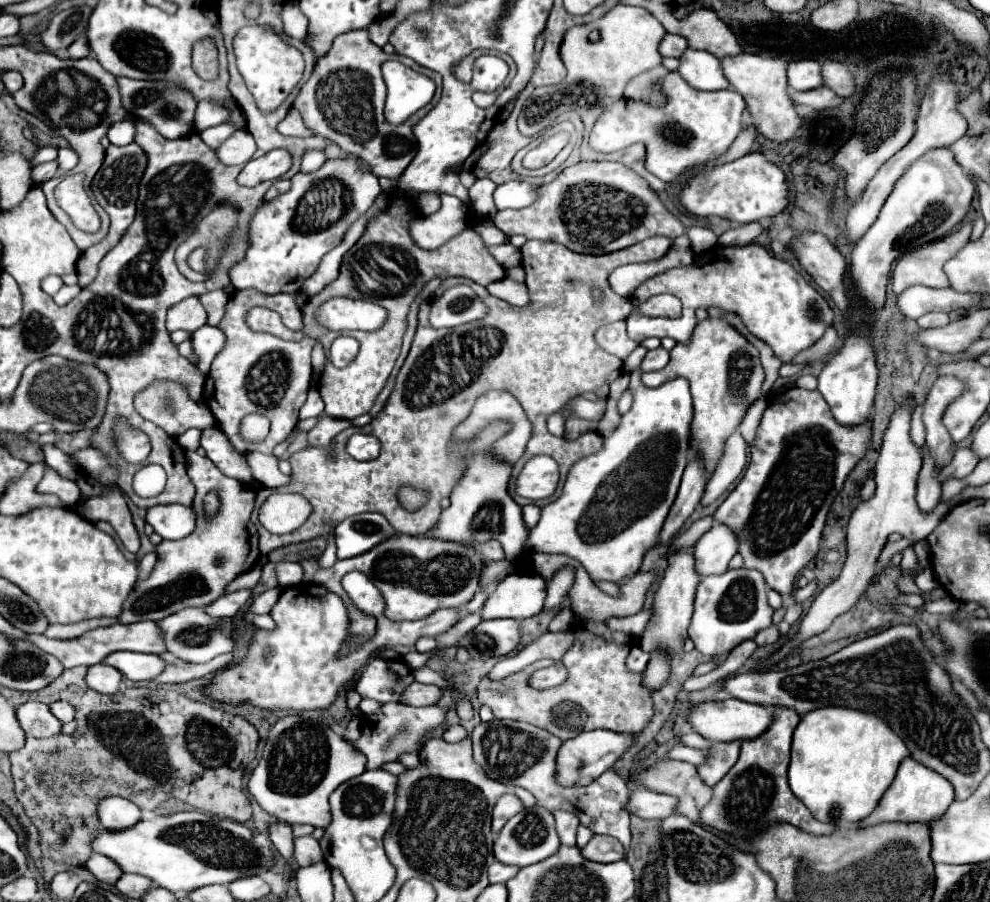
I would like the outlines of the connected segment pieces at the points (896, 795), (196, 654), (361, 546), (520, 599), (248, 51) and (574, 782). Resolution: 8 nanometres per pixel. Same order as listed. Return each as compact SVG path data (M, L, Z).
M907 757L899 765L899 771L897 771L891 787L883 793L883 797L879 799L873 813L869 817L865 817L859 825L869 827L869 825L885 823L885 821L923 821L923 823L927 823L931 819L941 817L953 801L955 801L955 793L947 779L943 779L943 777L939 777L939 773L919 765L915 759Z
M203 607L199 609L183 609L179 613L173 613L171 617L165 617L159 621L159 627L165 631L167 637L167 651L175 653L183 661L191 663L205 663L221 653L229 653L235 647L233 641L233 619L229 617L211 617Z
M361 513L347 517L335 527L337 557L347 559L375 547L379 541L393 535L395 529L379 513Z
M535 571L513 573L497 583L493 593L485 601L481 615L483 619L535 617L537 613L543 611L545 597L547 581L539 573Z
M255 25L255 27L245 27L241 29L239 37L235 39L235 55L237 55L237 67L239 67L239 73L243 75L249 91L253 93L253 97L257 97L257 107L263 111L263 113L271 113L275 111L283 101L285 97L291 93L291 89L299 83L301 75L303 75L303 55L301 51L297 49L287 49L287 47L281 47L281 45L289 45L285 43L269 25Z
M603 729L583 731L573 739L567 739L557 753L557 783L561 787L581 787L595 781L603 771L611 769L611 765L631 747L633 735L611 733Z

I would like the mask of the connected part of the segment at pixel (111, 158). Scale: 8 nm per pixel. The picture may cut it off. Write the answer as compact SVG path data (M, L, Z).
M129 143L125 147L115 147L115 145L109 145L107 147L107 155L105 155L105 161L101 165L101 169L97 171L97 175L93 177L93 183L91 183L91 191L97 199L97 203L109 213L111 217L111 227L109 227L109 233L107 237L93 245L91 249L87 249L79 261L77 261L77 275L79 275L79 285L81 287L87 287L95 277L97 277L97 269L99 269L99 263L101 259L119 243L119 239L123 237L123 233L127 231L127 227L131 225L133 217L135 217L135 203L137 203L137 185L141 181L141 175L145 171L145 153L139 151L139 145L135 143Z

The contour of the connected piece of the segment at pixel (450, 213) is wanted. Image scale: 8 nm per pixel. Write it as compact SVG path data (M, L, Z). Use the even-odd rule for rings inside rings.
M444 193L440 198L441 208L437 213L427 217L415 217L409 223L411 239L421 249L427 249L427 251L438 249L464 230L467 225L466 215L462 210L463 202L455 196Z

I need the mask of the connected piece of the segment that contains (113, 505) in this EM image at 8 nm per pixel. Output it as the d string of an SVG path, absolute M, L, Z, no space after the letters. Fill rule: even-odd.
M111 491L101 499L87 499L77 503L77 511L81 517L89 521L107 521L117 531L119 539L123 541L125 549L131 553L139 551L139 535L135 531L131 511L121 491Z

